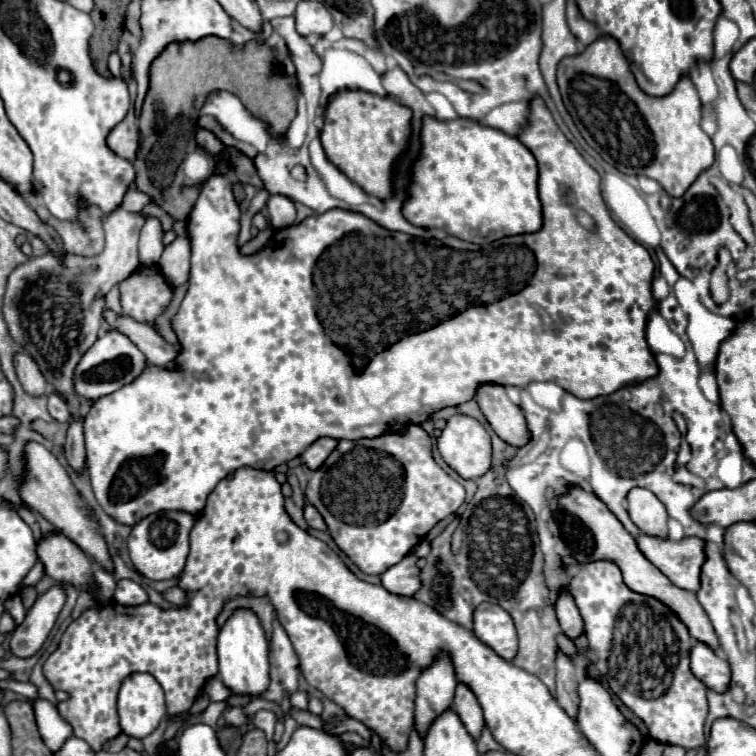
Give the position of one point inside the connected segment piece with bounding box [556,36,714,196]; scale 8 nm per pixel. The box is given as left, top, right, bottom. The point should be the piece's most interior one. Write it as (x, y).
(661, 138)

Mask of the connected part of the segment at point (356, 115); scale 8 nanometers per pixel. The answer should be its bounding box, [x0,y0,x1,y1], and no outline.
[320,90,412,200]

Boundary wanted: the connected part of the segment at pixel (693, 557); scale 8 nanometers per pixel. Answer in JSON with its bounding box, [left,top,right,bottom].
[636,534,704,592]

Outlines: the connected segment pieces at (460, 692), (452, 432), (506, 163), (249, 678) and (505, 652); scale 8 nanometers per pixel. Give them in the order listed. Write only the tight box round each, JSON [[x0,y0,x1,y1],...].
[[454,684,484,740],[438,414,492,480],[402,116,542,244],[218,608,270,696],[474,602,518,660]]

